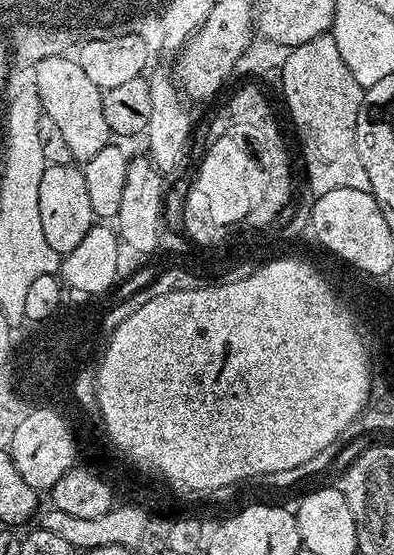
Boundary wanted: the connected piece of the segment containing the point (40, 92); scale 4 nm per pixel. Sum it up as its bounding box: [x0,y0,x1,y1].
[35,54,111,162]

